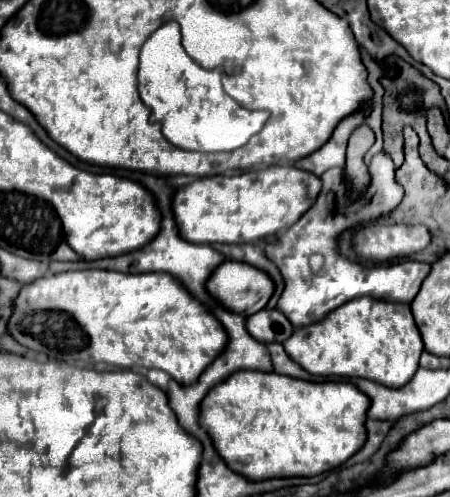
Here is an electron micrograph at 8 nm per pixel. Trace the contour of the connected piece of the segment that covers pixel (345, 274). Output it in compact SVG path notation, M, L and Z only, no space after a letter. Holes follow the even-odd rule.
M379 153L369 165L371 173L371 185L359 197L357 201L349 199L347 183L343 179L343 169L329 169L325 175L321 175L323 189L313 207L301 215L289 231L283 231L277 235L275 241L267 241L265 245L265 257L273 261L285 281L285 291L277 301L277 309L285 311L289 315L289 321L295 327L305 327L311 323L321 321L329 311L341 307L343 303L357 299L357 297L375 297L379 301L401 301L401 303L411 303L413 295L417 295L423 279L427 277L431 265L421 263L421 261L401 261L393 265L361 265L355 261L349 261L347 257L339 255L339 245L337 237L355 225L367 223L371 219L389 215L403 199L403 187L395 183L395 167L389 155ZM311 255L321 255L323 257L323 267L313 273L309 267L309 257Z

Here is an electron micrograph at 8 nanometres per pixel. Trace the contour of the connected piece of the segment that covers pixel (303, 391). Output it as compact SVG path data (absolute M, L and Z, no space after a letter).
M243 369L221 381L221 385L211 387L209 395L201 401L199 423L213 439L213 447L217 447L225 465L247 479L315 477L339 467L361 449L367 439L367 409L367 395L351 383L311 383L279 373Z

